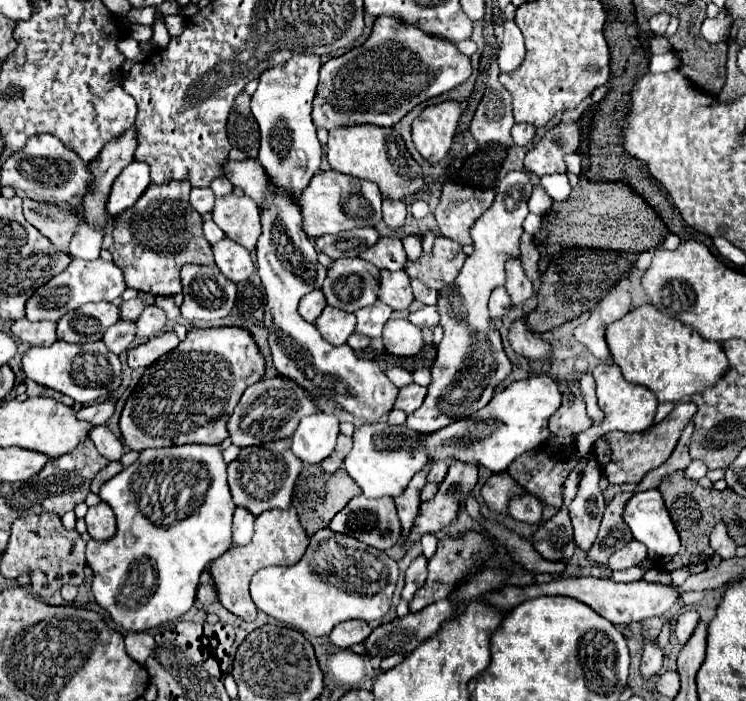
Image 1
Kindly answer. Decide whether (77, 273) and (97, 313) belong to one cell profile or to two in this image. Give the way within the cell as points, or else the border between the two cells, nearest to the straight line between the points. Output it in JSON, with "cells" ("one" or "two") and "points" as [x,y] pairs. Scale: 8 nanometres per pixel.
{"cells":"two","points":[[56,323],[63,316],[65,316],[67,312],[77,310],[77,308],[80,308],[85,304],[104,301],[113,303]]}

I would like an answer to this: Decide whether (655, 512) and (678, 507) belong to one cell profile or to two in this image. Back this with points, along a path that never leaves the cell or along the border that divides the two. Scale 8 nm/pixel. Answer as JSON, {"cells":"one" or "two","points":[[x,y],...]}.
{"cells":"two","points":[[655,563],[664,558],[675,557],[680,552],[682,546],[679,531],[673,520],[671,520],[671,515],[665,506],[659,489]]}

